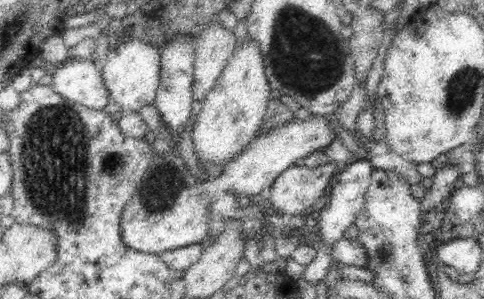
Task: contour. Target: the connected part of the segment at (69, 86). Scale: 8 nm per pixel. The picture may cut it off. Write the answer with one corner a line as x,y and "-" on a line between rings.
75,57
55,66
50,79
59,95
92,110
104,109
110,97
100,64

